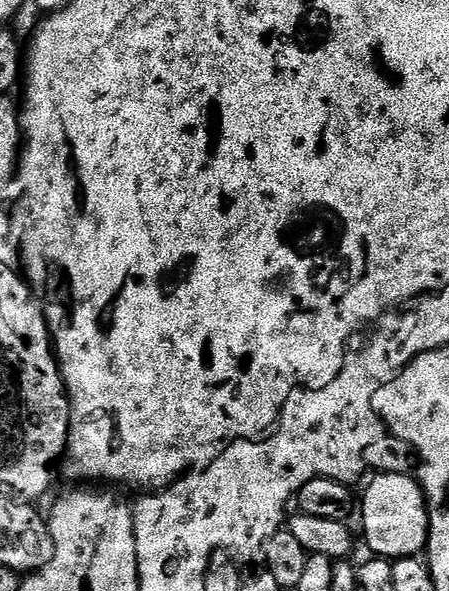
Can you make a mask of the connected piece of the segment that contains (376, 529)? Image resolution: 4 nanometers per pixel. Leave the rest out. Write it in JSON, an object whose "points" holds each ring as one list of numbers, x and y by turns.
{"points":[[378,472,373,476,360,500,364,538,370,552,391,560,421,555,429,543,431,519,421,483,409,473]]}

